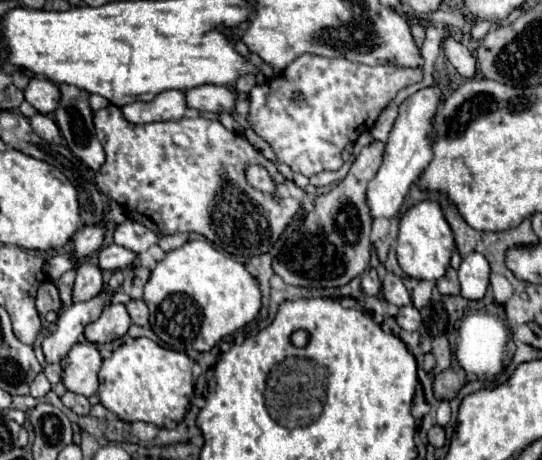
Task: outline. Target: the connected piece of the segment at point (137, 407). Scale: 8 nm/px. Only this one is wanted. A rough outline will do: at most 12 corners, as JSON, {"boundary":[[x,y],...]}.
{"boundary":[[125,335],[100,404],[160,428],[184,418],[192,358]]}

